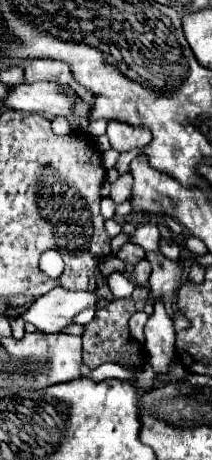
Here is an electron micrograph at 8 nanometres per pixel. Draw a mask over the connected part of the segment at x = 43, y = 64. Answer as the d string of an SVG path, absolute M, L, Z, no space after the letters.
M33 59L27 67L25 67L25 83L35 83L35 81L55 81L55 83L69 83L89 105L93 95L89 95L87 89L79 87L69 71L67 63L59 63L53 59Z

